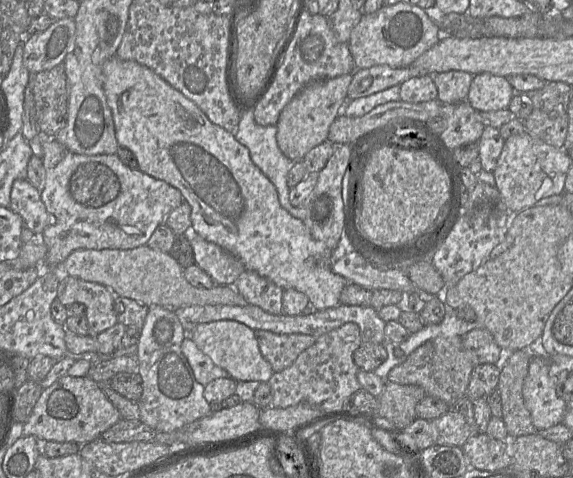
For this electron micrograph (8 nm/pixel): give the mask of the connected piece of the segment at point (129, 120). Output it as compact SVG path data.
M114 56L104 64L102 76L103 89L107 104L112 112L115 136L118 145L121 148L130 150L134 154L138 162L138 170L155 179L166 182L181 192L184 201L191 207L191 234L195 234L206 241L215 243L224 250L235 255L242 261L246 270L257 272L259 275L270 279L283 289L293 288L306 294L309 301L317 310L324 310L340 304L340 294L349 281L345 277L333 272L333 249L330 249L324 242L315 239L302 220L293 217L280 205L275 186L253 163L248 148L240 144L235 139L235 136L230 132L213 124L194 102L189 100L178 90L174 89L151 69L140 65L137 62L124 61Z

